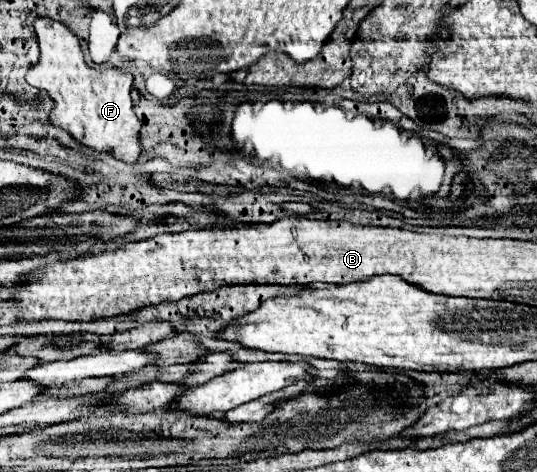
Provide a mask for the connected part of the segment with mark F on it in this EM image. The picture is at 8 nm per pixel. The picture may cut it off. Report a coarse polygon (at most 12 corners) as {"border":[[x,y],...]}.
{"border":[[37,17],[51,121],[79,143],[135,163],[131,73],[93,69],[79,37]]}

